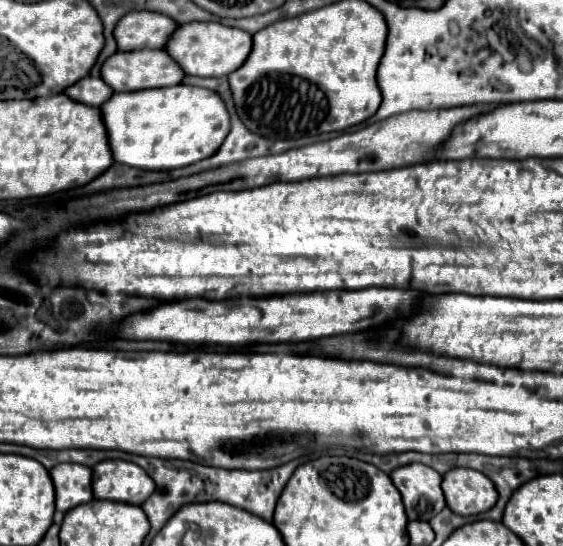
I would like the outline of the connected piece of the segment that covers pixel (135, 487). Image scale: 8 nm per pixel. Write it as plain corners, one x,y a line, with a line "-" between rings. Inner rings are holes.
101,461
93,467
93,497
141,505
155,485
147,473
129,461

